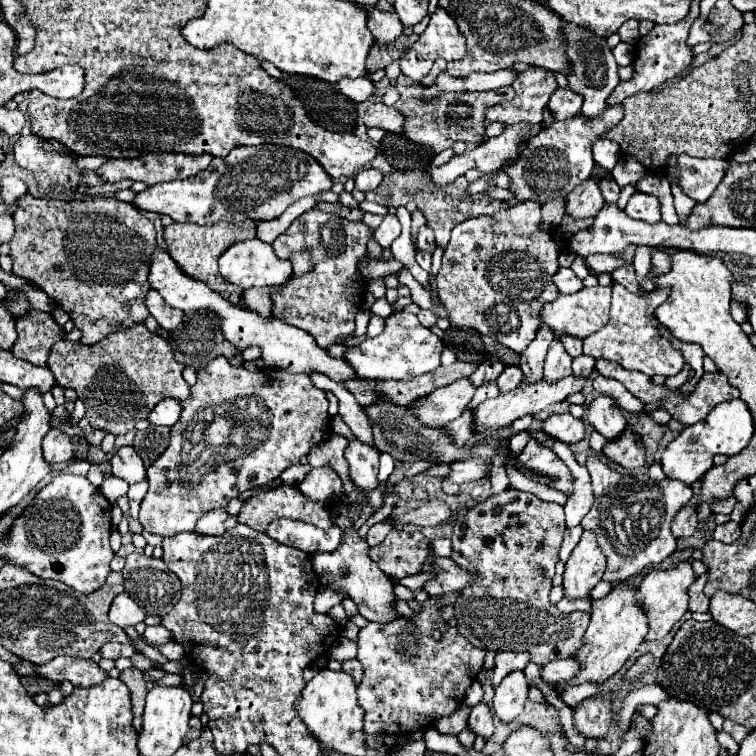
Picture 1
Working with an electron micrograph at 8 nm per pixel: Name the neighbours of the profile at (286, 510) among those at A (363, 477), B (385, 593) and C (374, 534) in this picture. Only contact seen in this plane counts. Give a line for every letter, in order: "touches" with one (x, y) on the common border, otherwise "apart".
A: apart
B: touches (330, 517)
C: apart

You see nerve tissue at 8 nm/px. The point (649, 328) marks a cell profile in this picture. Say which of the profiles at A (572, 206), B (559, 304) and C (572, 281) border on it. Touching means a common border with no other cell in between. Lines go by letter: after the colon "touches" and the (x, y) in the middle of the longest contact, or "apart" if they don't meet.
A: apart
B: touches (607, 316)
C: apart

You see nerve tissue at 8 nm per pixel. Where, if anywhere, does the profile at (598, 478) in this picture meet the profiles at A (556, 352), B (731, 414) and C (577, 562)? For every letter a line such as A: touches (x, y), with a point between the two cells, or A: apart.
A: apart
B: touches (679, 481)
C: touches (600, 550)

